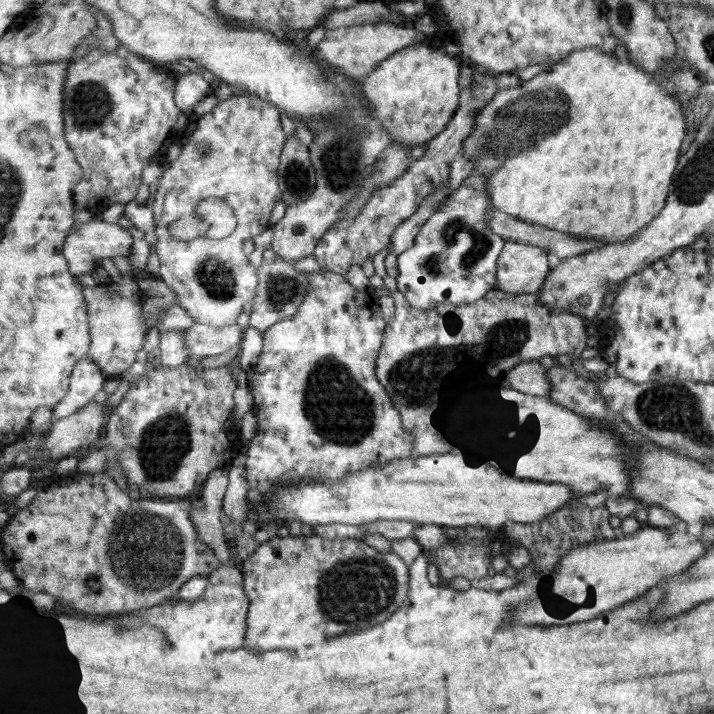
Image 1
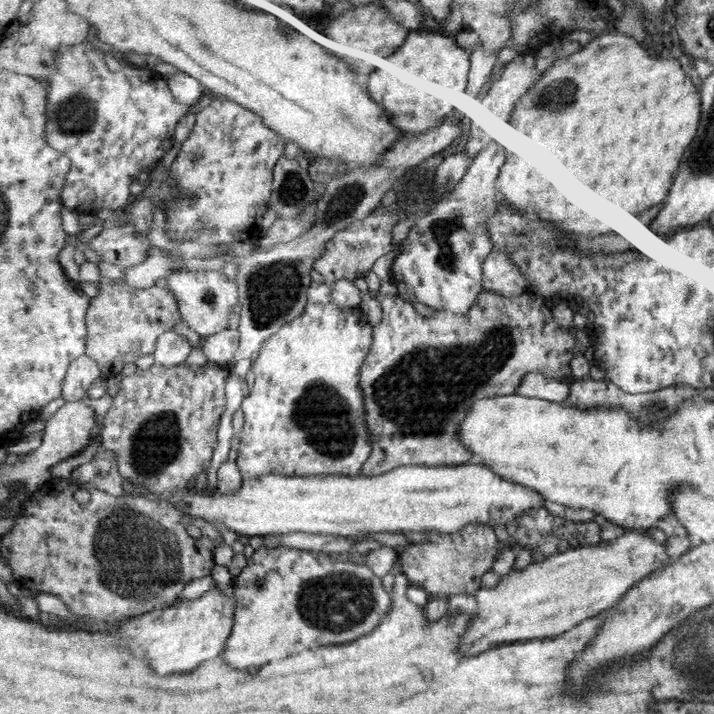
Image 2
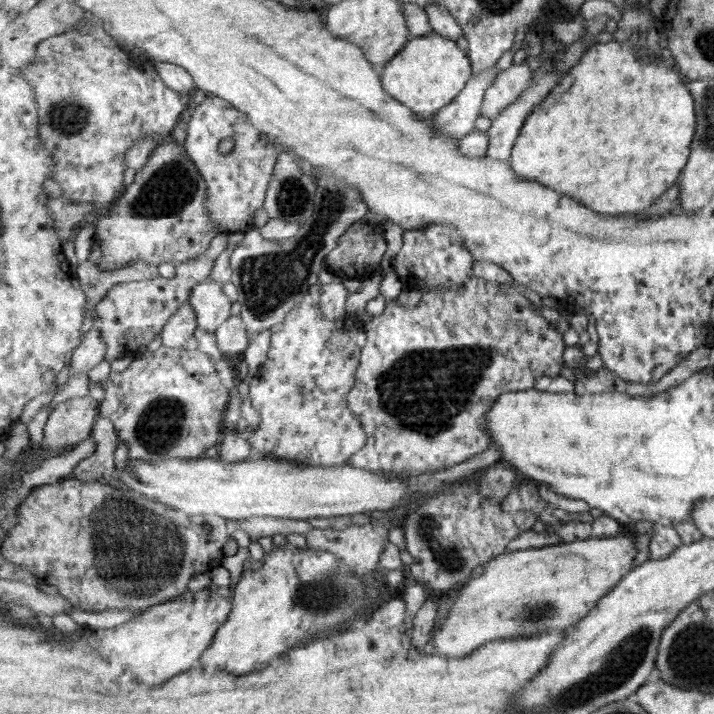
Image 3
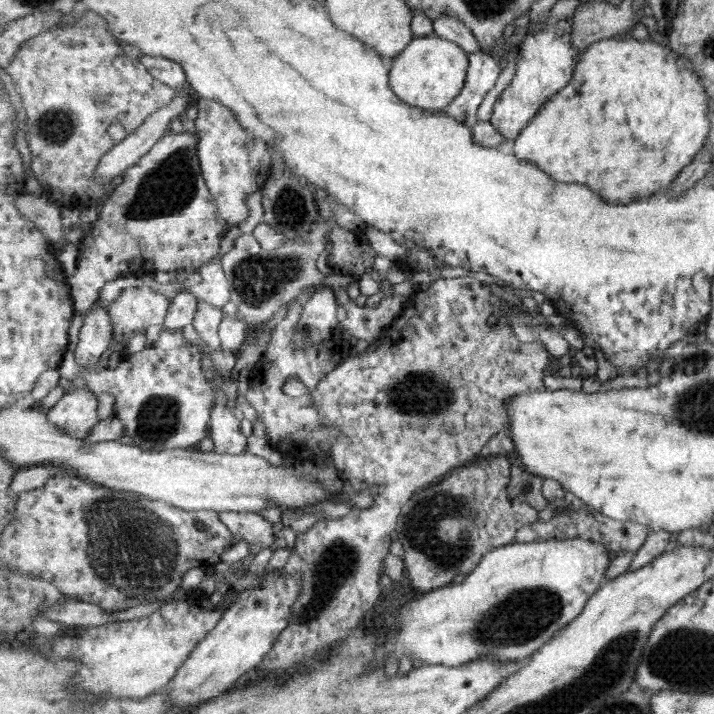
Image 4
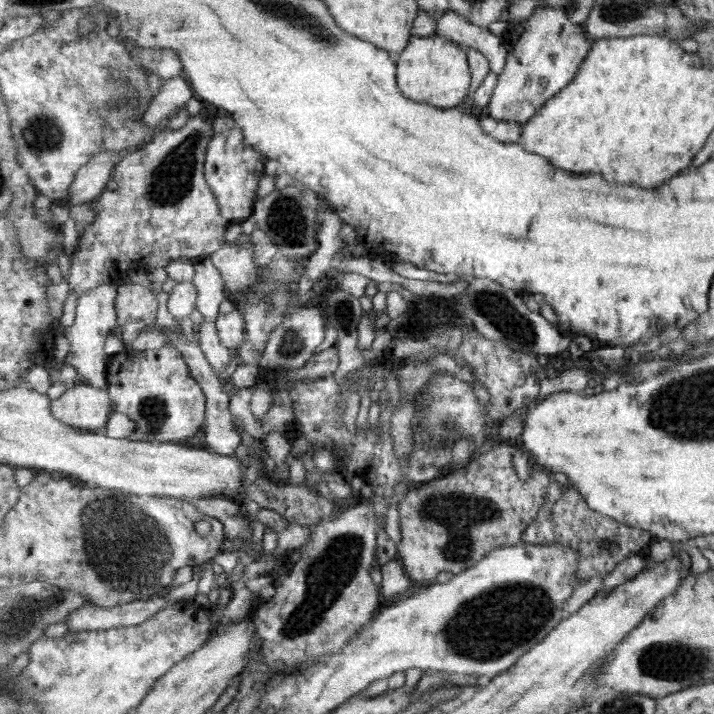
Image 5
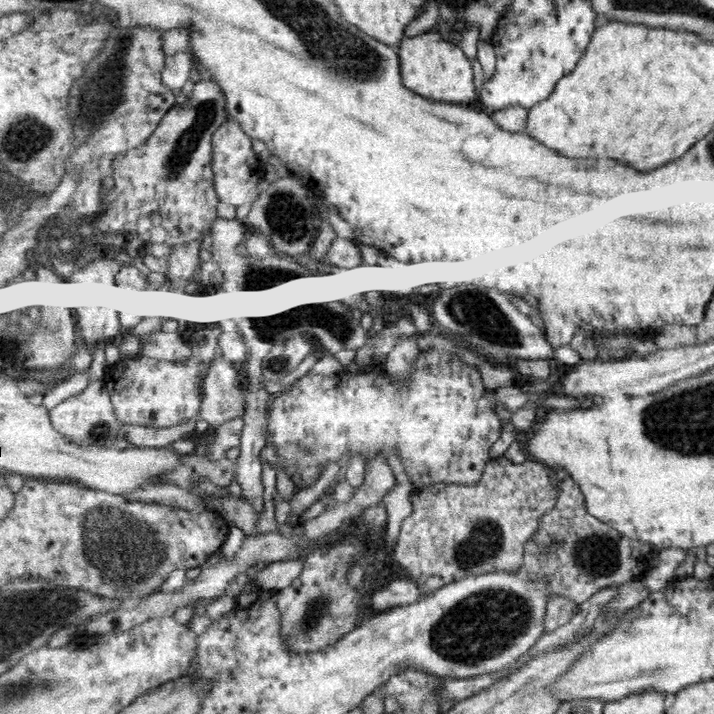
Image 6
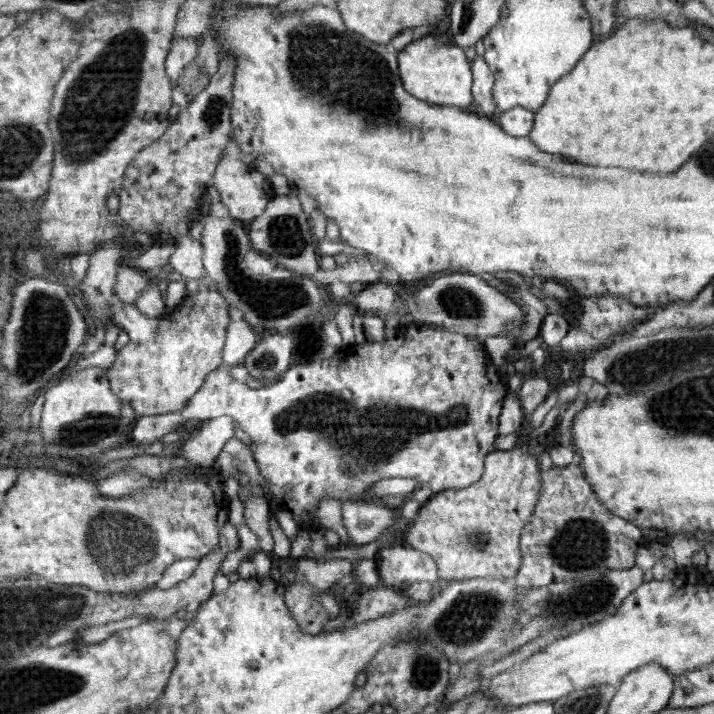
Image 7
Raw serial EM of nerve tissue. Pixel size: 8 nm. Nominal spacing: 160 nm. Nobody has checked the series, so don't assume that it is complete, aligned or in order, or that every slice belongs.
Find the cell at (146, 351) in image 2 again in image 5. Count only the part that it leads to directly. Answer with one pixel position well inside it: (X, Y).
(135, 303)

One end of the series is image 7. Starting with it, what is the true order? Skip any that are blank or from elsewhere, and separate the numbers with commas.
7, 6, 5, 4, 3, 2, 1

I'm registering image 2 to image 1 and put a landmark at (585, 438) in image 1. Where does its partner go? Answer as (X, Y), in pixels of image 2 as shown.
(581, 444)

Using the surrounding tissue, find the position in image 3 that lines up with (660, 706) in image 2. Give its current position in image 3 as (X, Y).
(664, 700)

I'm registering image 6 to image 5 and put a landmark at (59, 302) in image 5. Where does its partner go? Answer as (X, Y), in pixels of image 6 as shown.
(61, 313)

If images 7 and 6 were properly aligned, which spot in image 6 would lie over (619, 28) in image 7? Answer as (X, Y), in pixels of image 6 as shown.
(618, 19)

